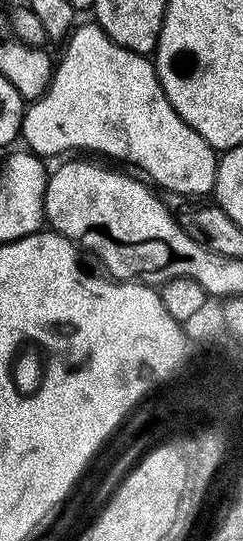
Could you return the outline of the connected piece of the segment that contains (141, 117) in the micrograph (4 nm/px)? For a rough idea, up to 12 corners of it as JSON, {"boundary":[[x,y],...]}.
{"boundary":[[70,33],[20,139],[206,197],[219,156],[147,56]]}

